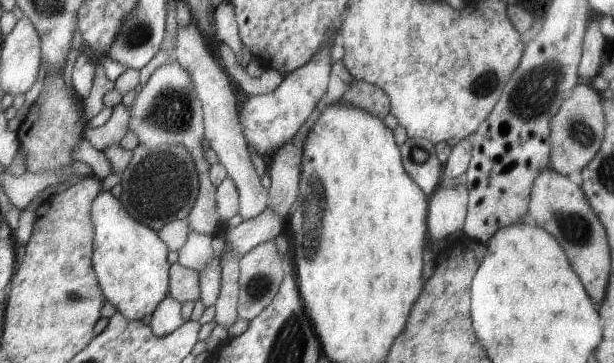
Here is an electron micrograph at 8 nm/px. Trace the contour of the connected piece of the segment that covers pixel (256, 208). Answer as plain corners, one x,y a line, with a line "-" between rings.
193,21
188,25
176,26
172,56
178,64
182,64
192,74
192,80
195,81
196,93
203,102
203,123
206,125
204,138
216,152
218,160
226,167
227,176
234,180
238,188
240,216
244,221
258,216
268,206
268,190
262,187
248,144
244,140
244,128
240,124
240,114
238,114
239,102
236,101
227,71
214,58
204,40
204,32
200,32
200,28

